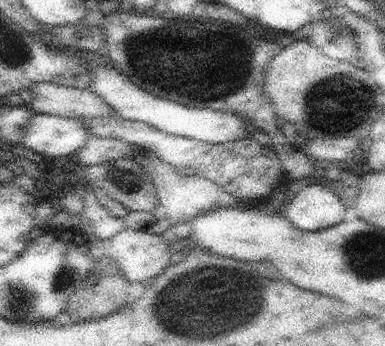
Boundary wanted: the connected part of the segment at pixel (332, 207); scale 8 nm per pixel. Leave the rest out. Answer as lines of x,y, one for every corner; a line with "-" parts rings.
311,184
300,192
285,207
283,213
302,231
322,231
344,221
347,207
325,185

